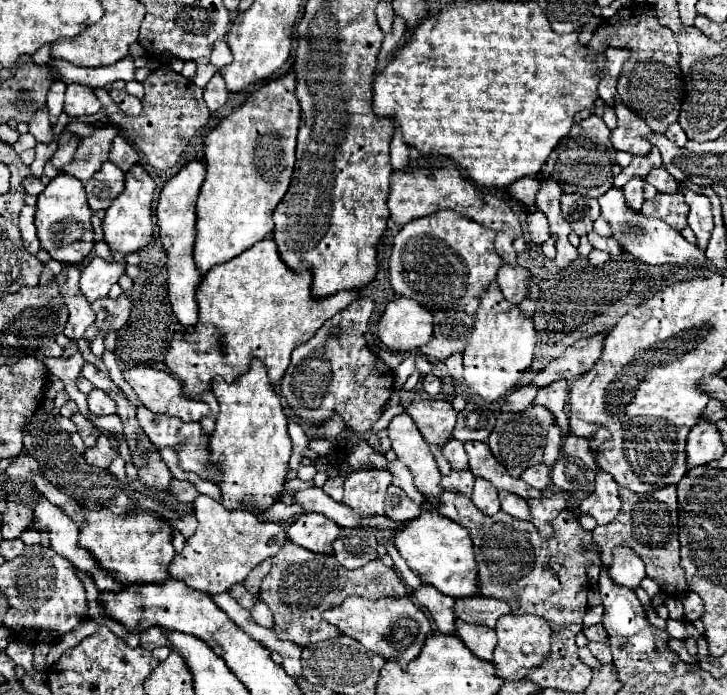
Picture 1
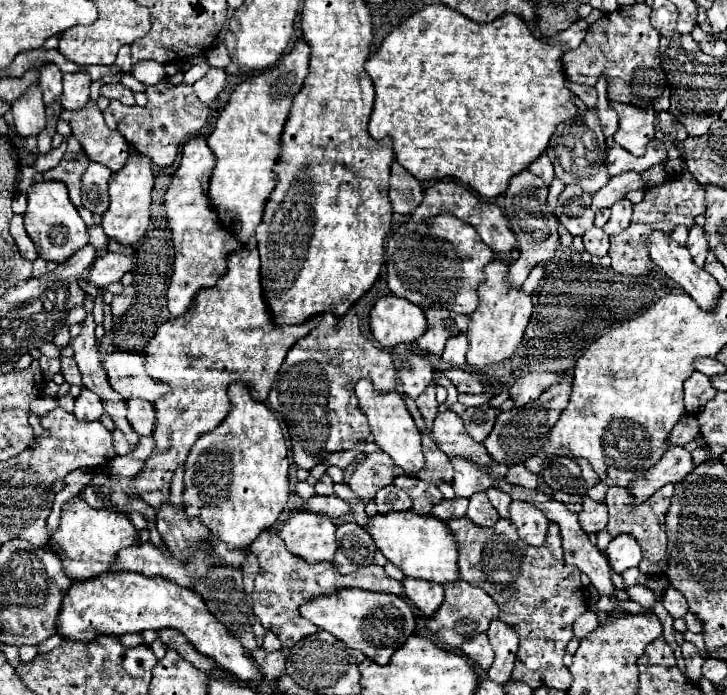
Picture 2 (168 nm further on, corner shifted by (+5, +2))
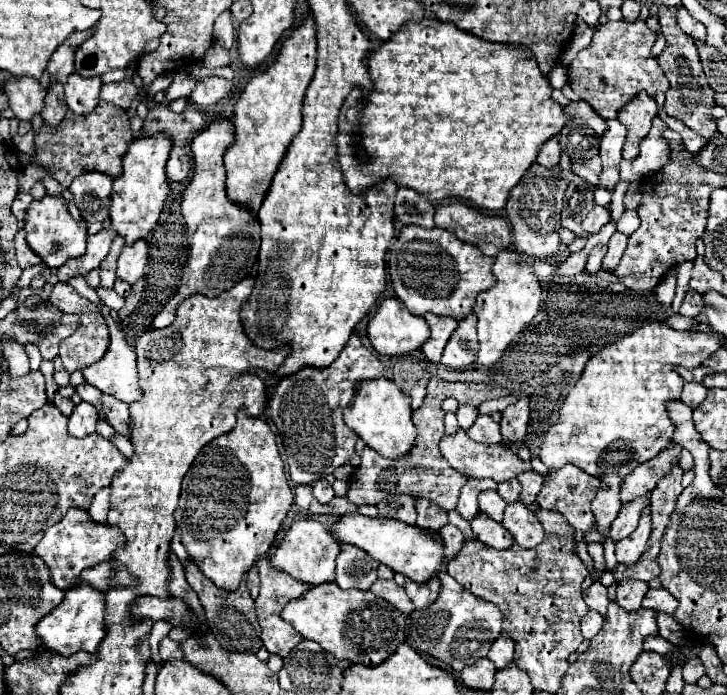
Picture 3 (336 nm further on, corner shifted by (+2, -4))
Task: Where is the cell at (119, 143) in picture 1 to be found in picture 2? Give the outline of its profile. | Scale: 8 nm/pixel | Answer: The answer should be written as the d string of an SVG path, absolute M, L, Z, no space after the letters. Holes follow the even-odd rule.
M94 101L80 111L62 109L60 119L70 123L72 137L78 139L86 157L94 163L106 165L110 171L120 171L130 155L130 145L120 131L106 127L102 111Z

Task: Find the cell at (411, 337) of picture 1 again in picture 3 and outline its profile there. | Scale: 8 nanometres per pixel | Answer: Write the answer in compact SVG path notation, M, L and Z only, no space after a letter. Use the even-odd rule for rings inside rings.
M385 299L367 325L367 337L381 355L405 355L423 345L429 337L427 321L409 313L399 299Z

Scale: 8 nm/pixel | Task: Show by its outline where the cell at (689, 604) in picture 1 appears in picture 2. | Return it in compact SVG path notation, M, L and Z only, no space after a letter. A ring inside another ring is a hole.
M668 587L662 595L662 605L666 607L666 611L676 619L676 617L684 617L688 613L688 605L686 599L680 595L680 591L676 591L674 587Z

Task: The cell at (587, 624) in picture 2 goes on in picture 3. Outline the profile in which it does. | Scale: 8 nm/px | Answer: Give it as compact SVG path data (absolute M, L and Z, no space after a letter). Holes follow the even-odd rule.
M589 611L583 621L581 621L581 631L583 631L583 637L585 639L591 639L593 635L599 633L599 629L603 627L603 617L597 613L597 611Z

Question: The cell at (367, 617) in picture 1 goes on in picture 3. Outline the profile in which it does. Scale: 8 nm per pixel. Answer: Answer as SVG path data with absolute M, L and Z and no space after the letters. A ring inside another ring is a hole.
M335 583L317 585L305 595L289 601L281 617L295 629L299 629L305 639L317 641L337 659L349 659L351 663L369 667L381 665L407 637L407 619L399 609L395 609L391 603L385 603L371 591L343 591Z

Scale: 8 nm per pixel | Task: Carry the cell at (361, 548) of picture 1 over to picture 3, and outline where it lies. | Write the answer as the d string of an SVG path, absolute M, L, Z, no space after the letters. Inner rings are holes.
M341 543L341 553L337 557L337 575L335 583L341 589L369 589L377 579L377 567L379 563L369 557L363 549Z

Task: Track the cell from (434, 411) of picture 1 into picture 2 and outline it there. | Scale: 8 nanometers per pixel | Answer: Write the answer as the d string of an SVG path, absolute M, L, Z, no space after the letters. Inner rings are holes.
M444 411L436 417L434 423L434 441L436 445L452 459L452 457L462 457L472 463L480 465L492 465L494 459L488 455L486 447L482 443L476 443L464 429L462 417L456 415L454 411Z

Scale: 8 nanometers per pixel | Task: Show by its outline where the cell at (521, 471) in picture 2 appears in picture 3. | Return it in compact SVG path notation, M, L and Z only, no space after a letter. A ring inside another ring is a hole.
M517 479L503 481L503 483L499 483L497 493L499 493L507 503L515 503L515 501L519 501L519 495L521 495L521 483L519 483Z

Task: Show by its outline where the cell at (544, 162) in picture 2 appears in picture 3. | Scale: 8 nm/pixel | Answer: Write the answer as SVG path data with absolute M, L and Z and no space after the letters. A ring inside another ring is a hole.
M551 137L543 149L539 151L539 157L537 157L537 163L543 165L543 167L551 167L551 165L557 165L559 163L559 157L561 157L561 149L559 149L559 139L557 137Z

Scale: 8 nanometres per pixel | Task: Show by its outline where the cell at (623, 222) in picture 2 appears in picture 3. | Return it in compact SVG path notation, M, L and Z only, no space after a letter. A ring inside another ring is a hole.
M613 233L611 235L611 239L609 239L609 243L607 243L607 255L603 257L603 269L607 269L607 271L613 271L615 269L615 265L619 263L619 259L621 259L621 255L625 253L625 247L627 247L627 239L629 239L629 235L625 235L625 233Z

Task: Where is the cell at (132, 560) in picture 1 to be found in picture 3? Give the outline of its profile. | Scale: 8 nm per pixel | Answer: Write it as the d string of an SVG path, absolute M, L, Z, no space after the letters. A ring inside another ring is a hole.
M69 509L57 525L47 529L43 539L33 549L33 553L37 553L49 565L53 585L67 591L77 585L79 573L85 567L109 561L113 557L115 549L123 549L123 545L125 545L125 541L123 541L121 529L115 529L115 527L103 525L103 523L95 523L91 519L89 511L85 511L85 509Z

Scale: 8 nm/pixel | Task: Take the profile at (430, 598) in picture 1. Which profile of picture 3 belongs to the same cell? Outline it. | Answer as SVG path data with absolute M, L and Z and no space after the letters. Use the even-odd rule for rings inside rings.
M433 577L431 581L427 581L427 583L423 583L423 585L413 583L411 579L407 579L403 587L405 587L409 599L413 601L413 605L415 605L417 609L425 609L427 605L435 603L435 599L439 597L439 589L441 589L437 577Z

